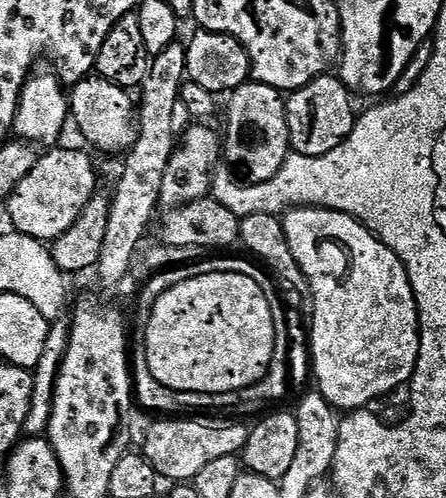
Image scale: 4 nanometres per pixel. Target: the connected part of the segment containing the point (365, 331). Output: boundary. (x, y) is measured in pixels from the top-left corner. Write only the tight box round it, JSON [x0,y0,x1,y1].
[282,208,419,414]

